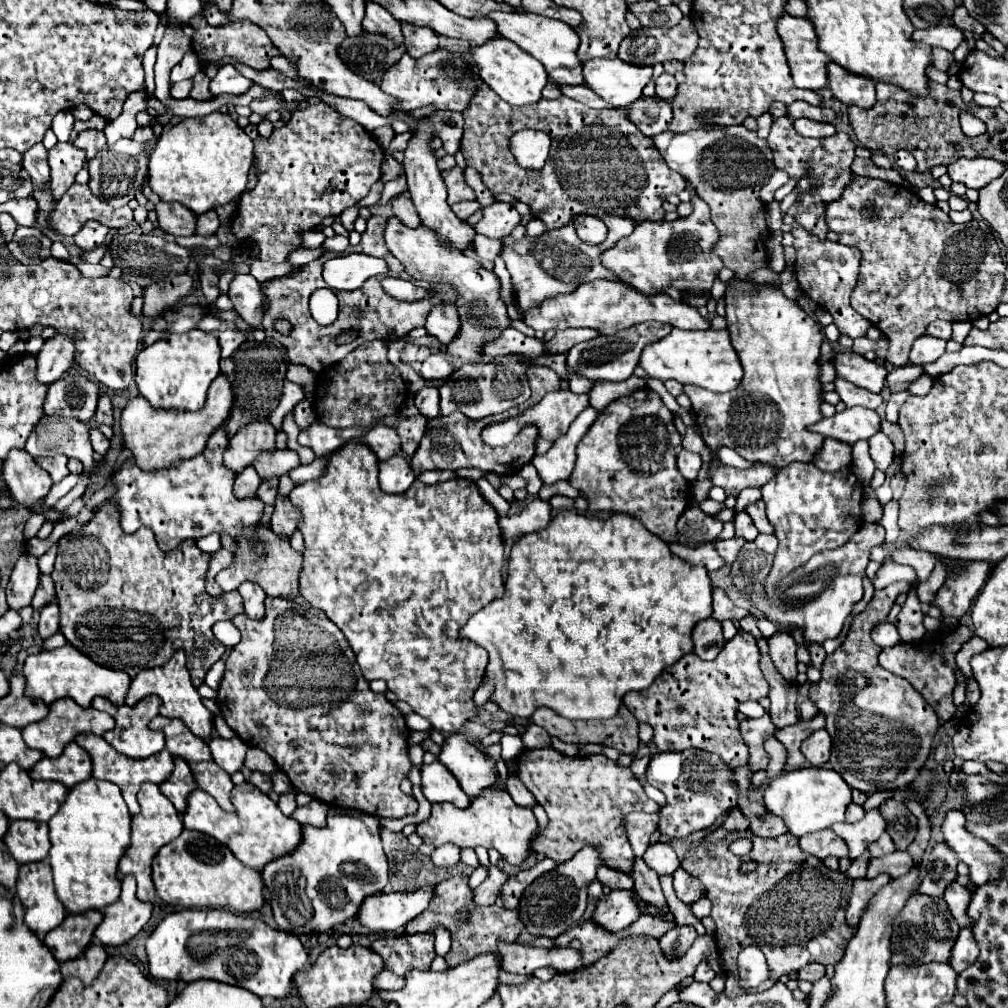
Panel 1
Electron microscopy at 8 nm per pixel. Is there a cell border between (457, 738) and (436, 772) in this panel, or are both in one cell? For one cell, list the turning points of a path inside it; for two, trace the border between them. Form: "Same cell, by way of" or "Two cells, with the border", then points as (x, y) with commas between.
Two cells, with the border (439, 760), (458, 780), (462, 791), (465, 791), (466, 795), (471, 798)

